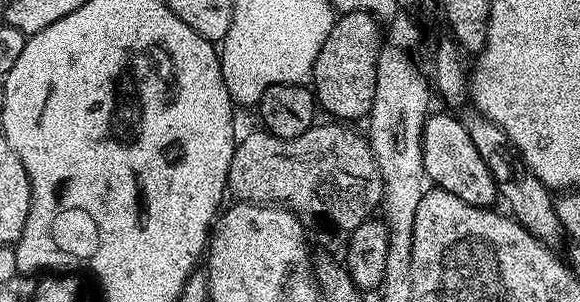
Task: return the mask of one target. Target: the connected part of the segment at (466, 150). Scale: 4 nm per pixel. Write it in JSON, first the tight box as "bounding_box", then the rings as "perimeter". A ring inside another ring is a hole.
{"bounding_box":[422,114,498,208],"perimeter":[[[431,114],[422,130],[422,160],[427,180],[435,188],[460,197],[460,201],[468,201],[473,207],[493,208],[498,195],[496,181],[492,181],[492,173],[488,173],[488,165],[484,165],[484,157],[480,157],[476,145],[472,145],[472,137],[468,137],[468,129],[453,114]]]}

